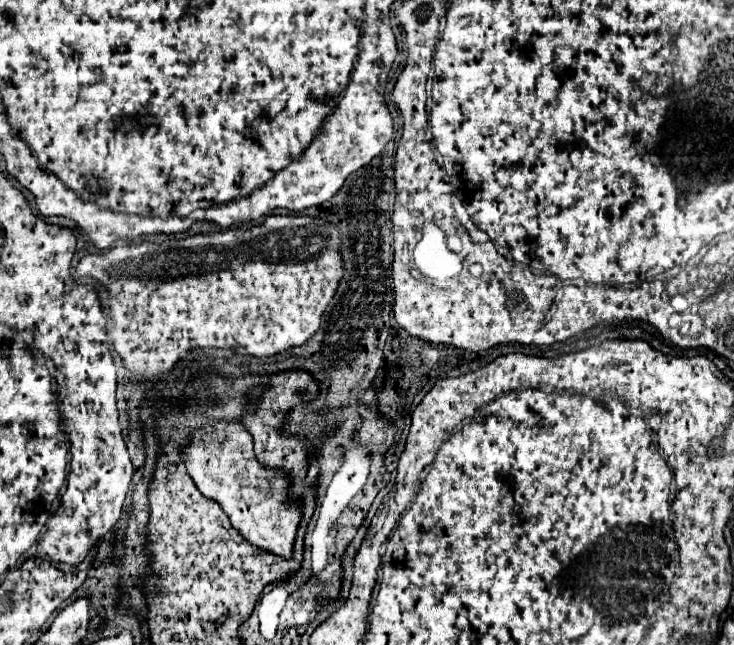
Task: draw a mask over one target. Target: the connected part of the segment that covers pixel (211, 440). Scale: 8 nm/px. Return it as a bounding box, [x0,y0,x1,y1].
[183,420,301,558]

